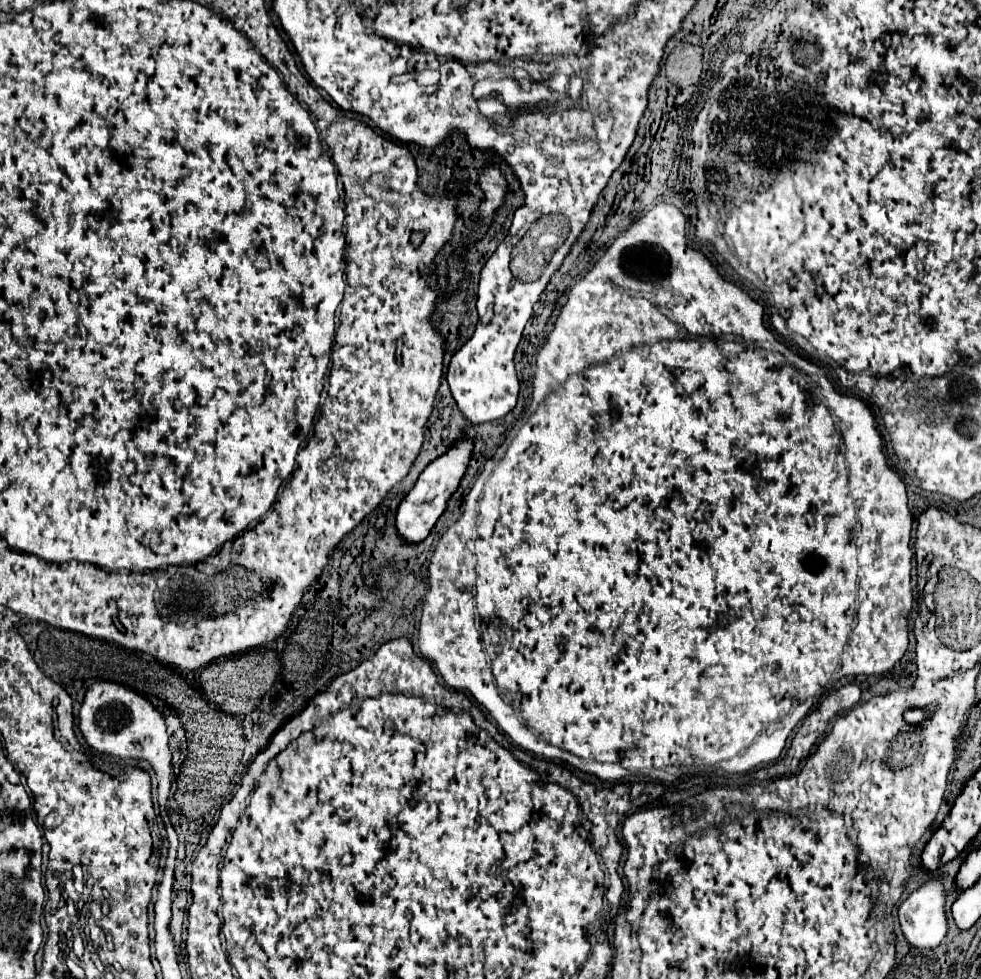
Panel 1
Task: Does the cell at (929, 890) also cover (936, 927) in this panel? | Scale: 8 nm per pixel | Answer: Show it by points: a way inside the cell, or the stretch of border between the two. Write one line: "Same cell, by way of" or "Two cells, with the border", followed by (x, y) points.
Same cell, by way of (935, 909)

